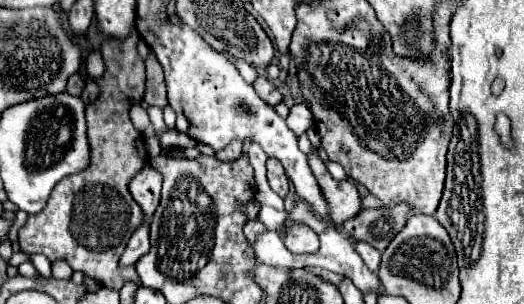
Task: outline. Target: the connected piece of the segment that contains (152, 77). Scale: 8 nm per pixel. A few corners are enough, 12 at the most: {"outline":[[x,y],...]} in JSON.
{"outline":[[152,49],[146,57],[144,101],[168,105],[162,65]]}

